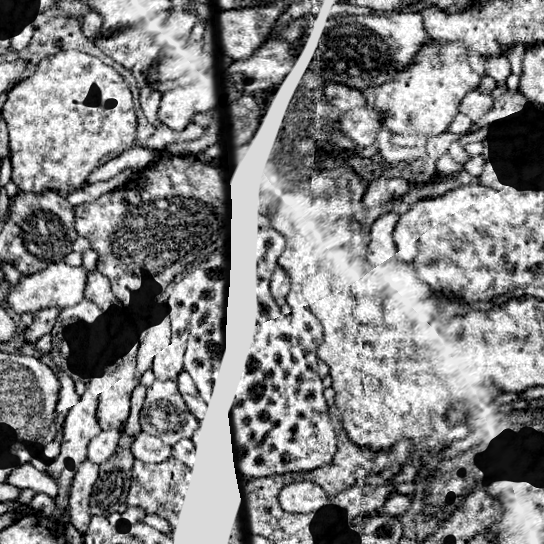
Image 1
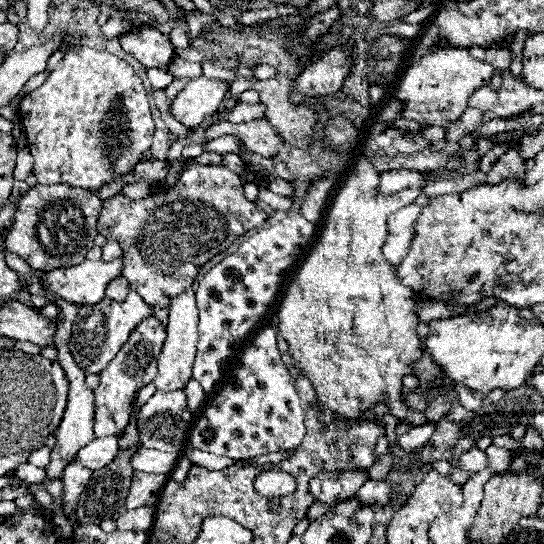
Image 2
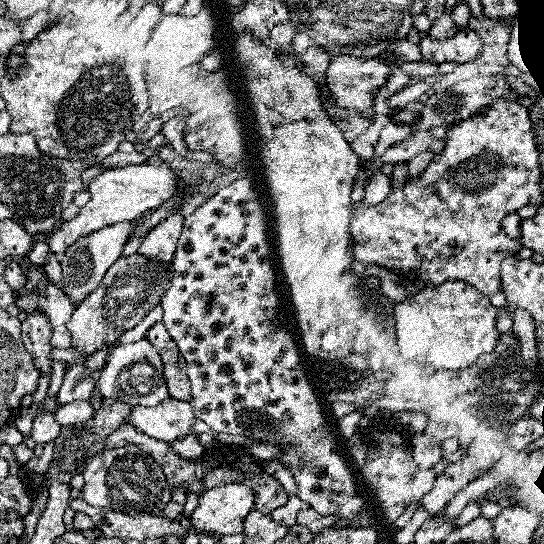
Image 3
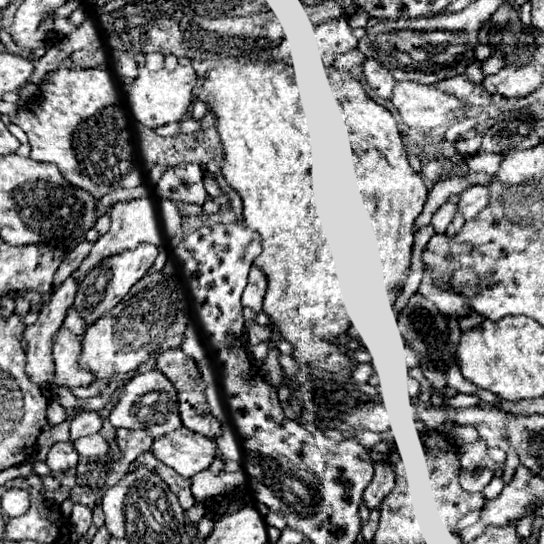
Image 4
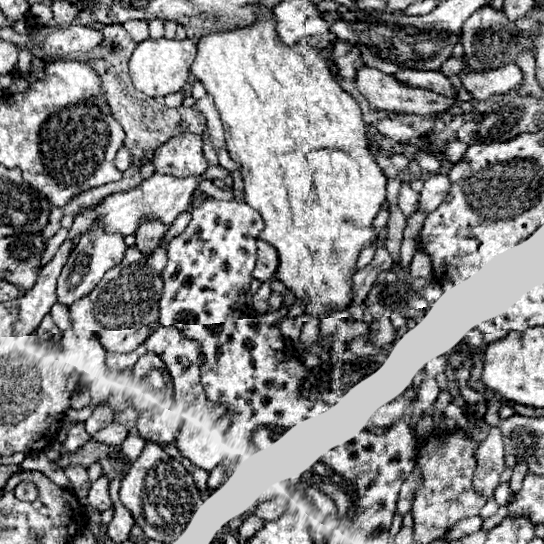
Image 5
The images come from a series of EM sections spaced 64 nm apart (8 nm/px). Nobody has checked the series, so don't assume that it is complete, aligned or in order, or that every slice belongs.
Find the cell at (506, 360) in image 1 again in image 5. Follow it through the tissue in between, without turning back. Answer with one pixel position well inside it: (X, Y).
(541, 368)

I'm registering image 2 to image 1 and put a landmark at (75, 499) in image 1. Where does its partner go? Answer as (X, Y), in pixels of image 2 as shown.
(63, 505)

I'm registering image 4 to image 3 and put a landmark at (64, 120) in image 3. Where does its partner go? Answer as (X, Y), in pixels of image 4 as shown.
(85, 149)

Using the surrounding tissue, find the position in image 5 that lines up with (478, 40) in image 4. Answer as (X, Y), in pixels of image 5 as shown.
(451, 37)

